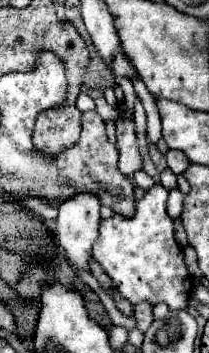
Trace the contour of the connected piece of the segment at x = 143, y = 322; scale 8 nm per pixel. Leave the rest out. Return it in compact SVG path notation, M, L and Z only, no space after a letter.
M137 304L135 306L135 318L137 318L137 328L141 332L145 332L153 322L153 306L151 304Z

